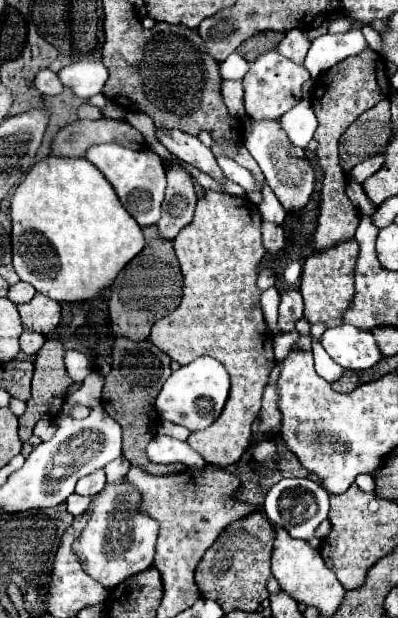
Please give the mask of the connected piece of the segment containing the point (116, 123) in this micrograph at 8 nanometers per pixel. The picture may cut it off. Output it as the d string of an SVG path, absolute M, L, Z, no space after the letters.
M76 120L54 136L52 154L76 158L84 156L90 146L104 142L114 142L132 150L142 150L146 146L144 136L126 120Z

